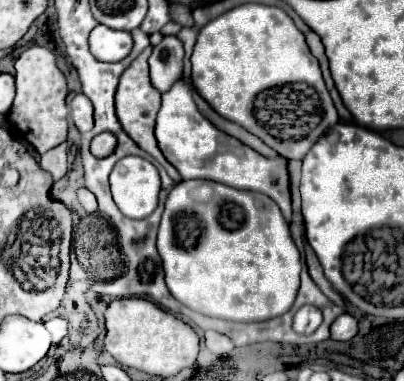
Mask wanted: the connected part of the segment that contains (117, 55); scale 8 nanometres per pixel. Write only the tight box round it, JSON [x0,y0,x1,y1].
[89,24,133,62]

